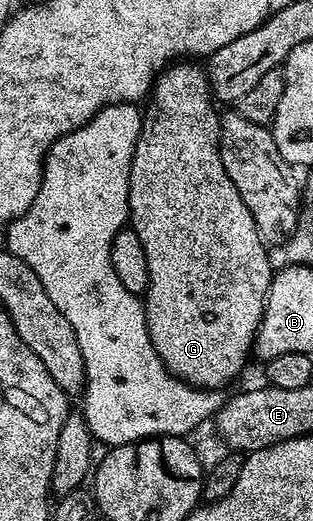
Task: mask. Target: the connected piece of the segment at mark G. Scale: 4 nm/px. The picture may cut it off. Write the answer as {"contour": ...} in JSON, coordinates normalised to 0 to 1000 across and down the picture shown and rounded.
{"contour":[[[556,119],[521,131],[492,157],[492,167],[473,186],[479,202],[460,207],[454,248],[441,259],[441,271],[428,282],[428,301],[415,313],[415,382],[412,436],[460,470],[460,495],[473,507],[473,534],[479,539],[460,562],[466,587],[466,624],[473,641],[486,653],[486,664],[498,668],[498,679],[511,683],[530,708],[556,722],[572,722],[591,737],[613,737],[623,745],[661,749],[719,747],[732,729],[748,729],[773,714],[786,689],[802,689],[812,666],[812,639],[824,635],[837,616],[837,585],[863,555],[863,532],[869,516],[859,507],[856,470],[824,447],[818,426],[780,395],[780,380],[767,380],[767,365],[741,357],[741,342],[716,326],[709,309],[709,234],[703,215],[693,215],[690,194],[671,173],[671,155],[658,150],[658,132],[633,119]]]}

